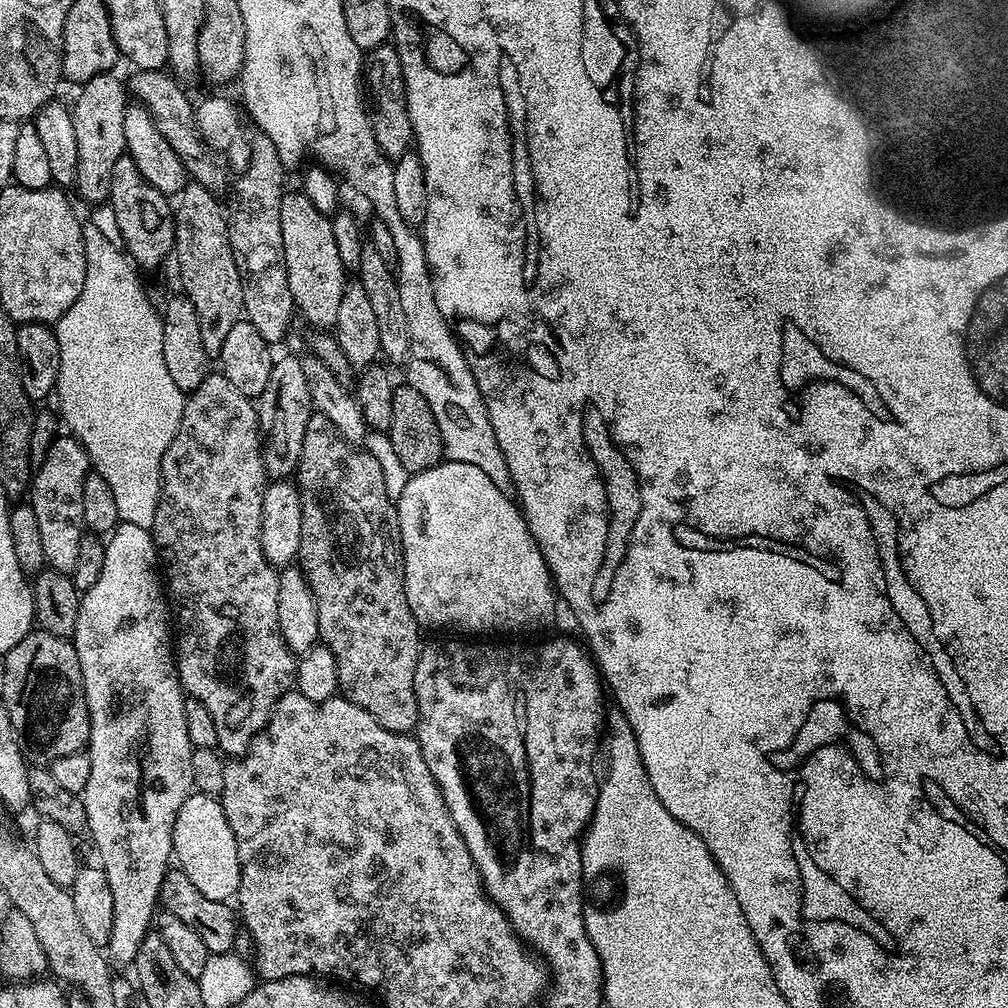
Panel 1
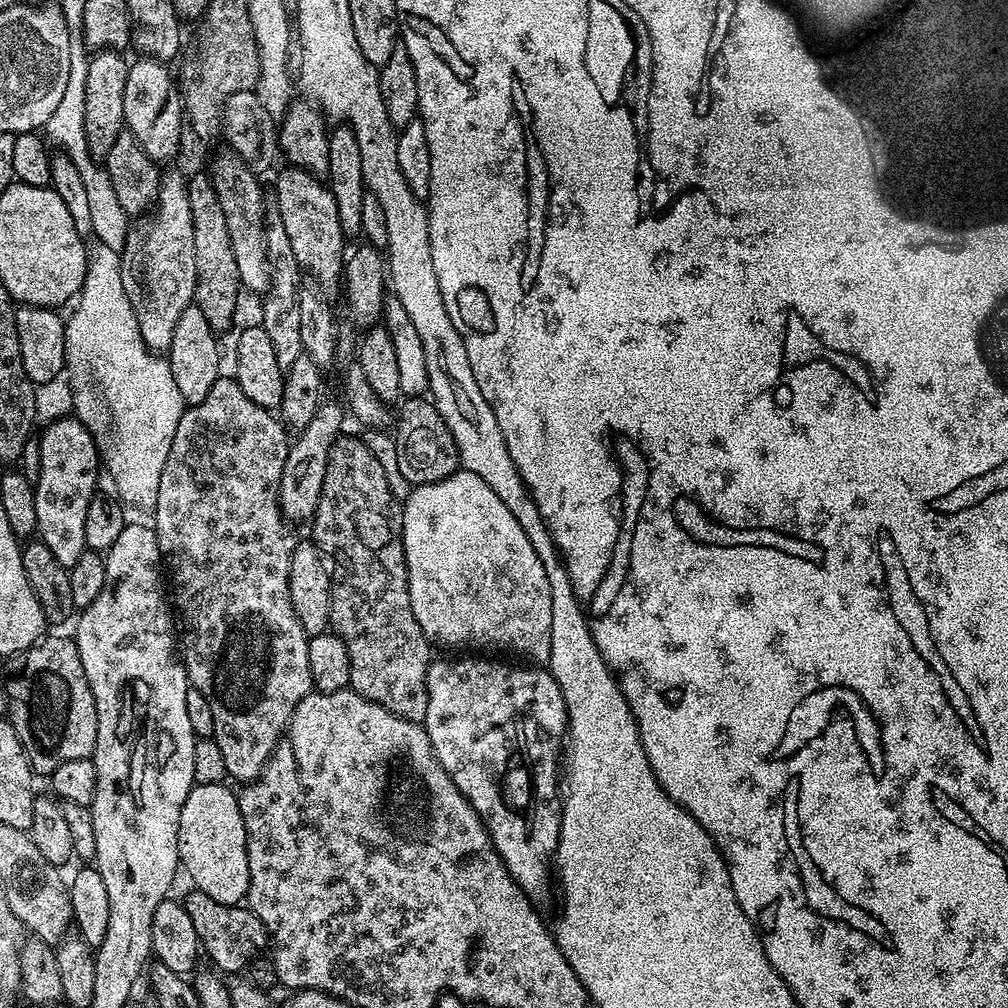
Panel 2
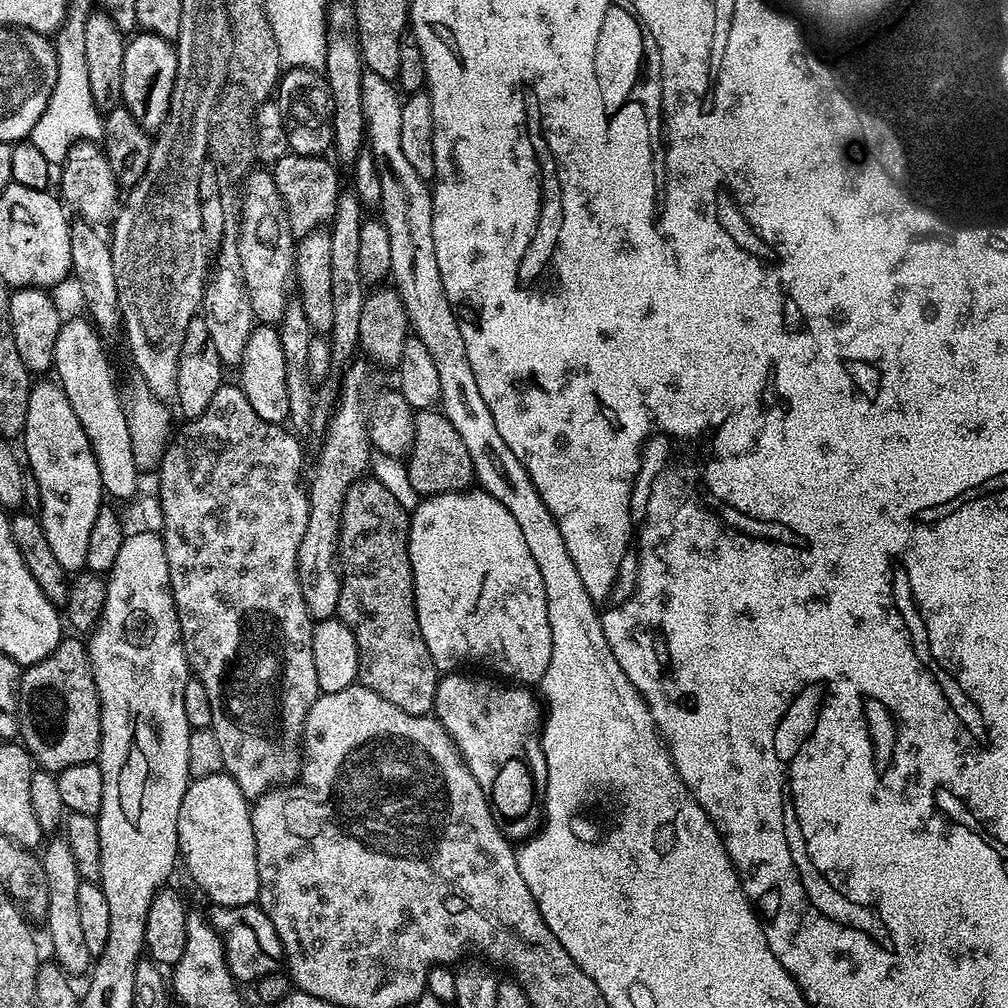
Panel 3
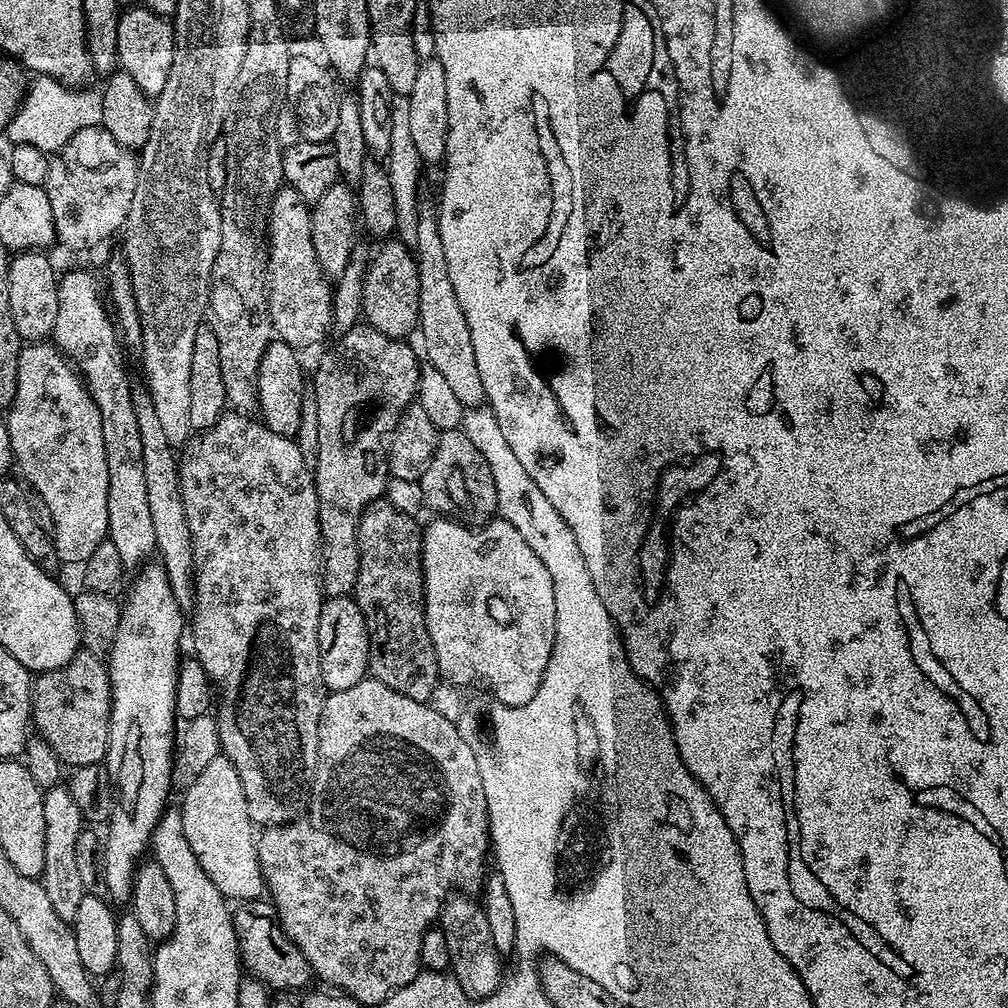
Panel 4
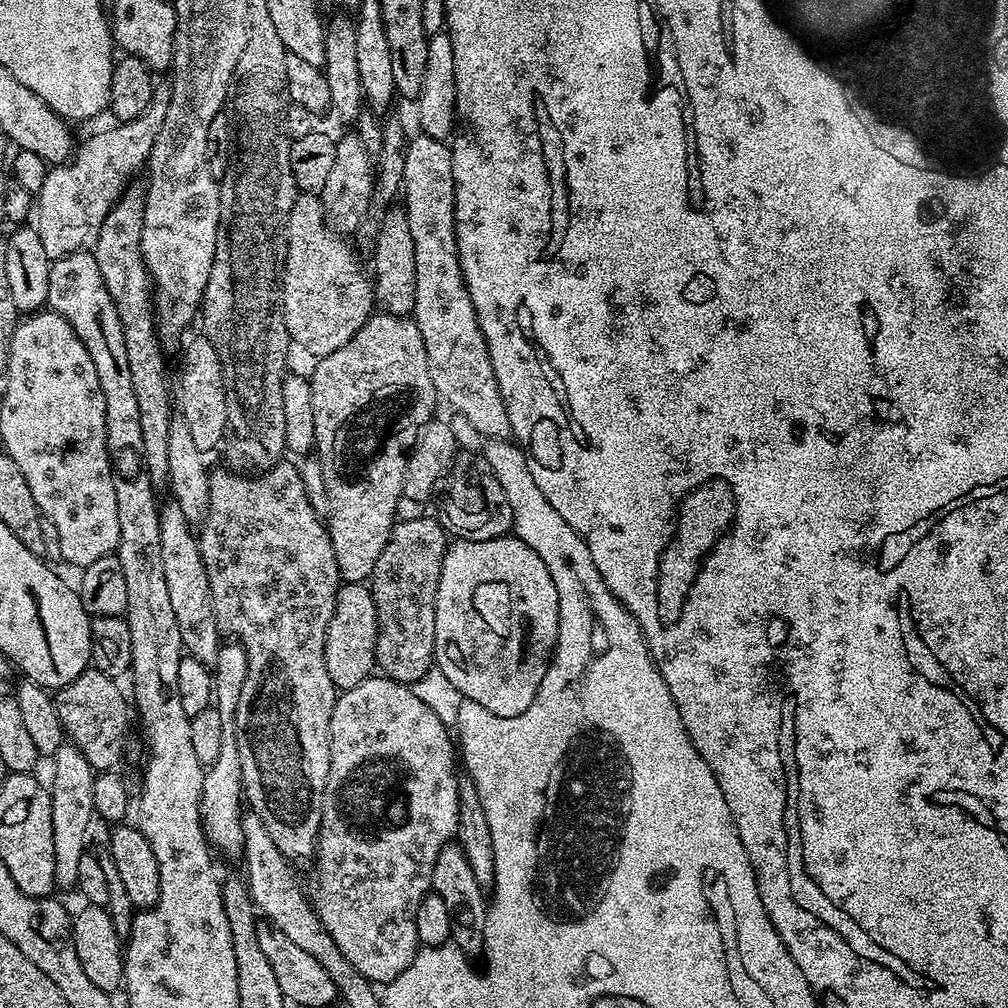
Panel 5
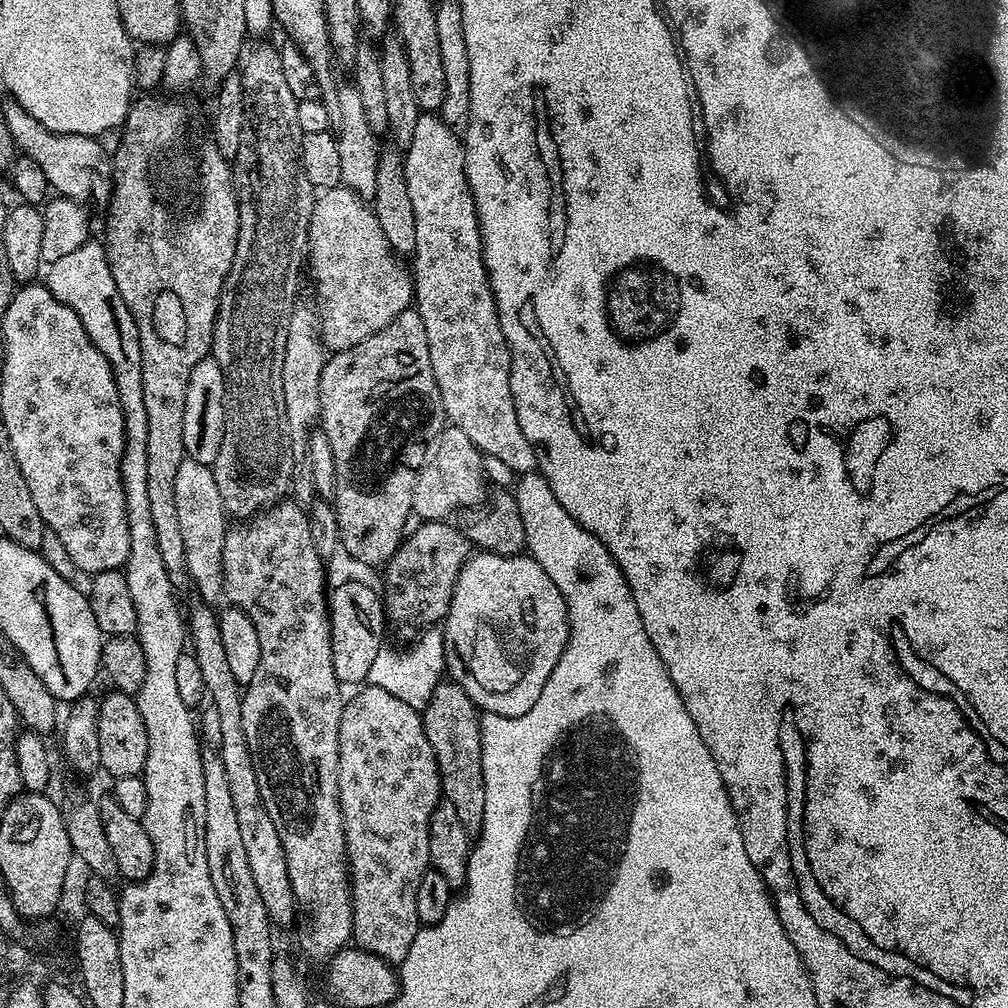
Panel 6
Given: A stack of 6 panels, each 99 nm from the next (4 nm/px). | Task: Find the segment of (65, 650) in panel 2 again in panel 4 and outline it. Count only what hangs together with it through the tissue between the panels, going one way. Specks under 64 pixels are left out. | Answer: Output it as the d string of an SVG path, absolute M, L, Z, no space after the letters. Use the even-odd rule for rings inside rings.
M78 651L66 666L41 672L32 686L31 727L49 744L61 765L81 768L99 764L108 755L112 687L108 665L86 651Z

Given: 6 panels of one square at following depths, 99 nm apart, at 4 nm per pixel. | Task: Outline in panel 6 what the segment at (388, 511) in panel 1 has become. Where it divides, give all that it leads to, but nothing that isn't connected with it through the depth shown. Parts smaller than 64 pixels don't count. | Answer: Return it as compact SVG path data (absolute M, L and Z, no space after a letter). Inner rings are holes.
M426 520L414 533L405 535L400 541L400 548L388 560L382 587L382 599L387 615L392 616L400 624L413 624L416 630L425 626L436 626L448 615L448 607L454 594L454 586L462 566L468 561L470 545L463 531L452 522L442 520Z

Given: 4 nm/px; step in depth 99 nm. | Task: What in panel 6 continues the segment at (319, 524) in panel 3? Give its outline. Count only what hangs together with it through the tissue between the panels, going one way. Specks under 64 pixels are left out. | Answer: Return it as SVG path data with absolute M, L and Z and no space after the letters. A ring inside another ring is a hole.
M409 310L398 314L390 326L378 330L378 334L370 334L358 346L350 346L341 352L332 352L324 361L322 378L320 379L320 418L319 427L326 434L326 442L330 442L330 450L334 458L334 476L336 478L336 498L334 507L336 509L336 521L340 523L340 542L343 551L349 552L360 564L380 564L387 565L392 555L399 550L400 541L404 539L403 526L406 516L412 512L412 491L416 485L417 470L424 467L425 460L428 459L430 445L436 437L444 431L446 427L446 417L442 398L438 390L438 382L434 378L434 370L430 366L430 346L426 342L426 326L422 326L420 313L415 310ZM400 456L413 456L413 468L407 464Z

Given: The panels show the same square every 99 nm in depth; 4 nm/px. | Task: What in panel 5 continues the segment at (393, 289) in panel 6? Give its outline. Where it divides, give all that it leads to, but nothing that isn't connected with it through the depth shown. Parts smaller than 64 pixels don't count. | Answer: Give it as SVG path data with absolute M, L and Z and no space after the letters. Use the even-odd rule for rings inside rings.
M300 192L296 205L288 219L288 257L284 259L282 273L282 307L284 321L288 331L289 341L296 344L304 352L309 352L312 358L326 354L334 354L338 346L346 346L358 330L374 312L374 284L364 273L361 257L351 243L343 235L337 234L330 227L325 214L324 205L320 203L319 195L311 192Z

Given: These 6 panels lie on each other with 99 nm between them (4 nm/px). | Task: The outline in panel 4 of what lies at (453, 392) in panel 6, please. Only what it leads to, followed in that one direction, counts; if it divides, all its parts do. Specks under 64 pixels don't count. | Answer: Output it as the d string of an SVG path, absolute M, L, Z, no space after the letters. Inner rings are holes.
M428 206L421 207L416 220L414 255L418 266L420 283L420 322L418 336L424 339L427 363L454 390L454 395L465 406L480 406L485 403L482 378L478 378L478 362L474 362L474 346L470 343L470 328L466 326L466 316L458 306L454 286L450 286L450 274L446 274L446 258L442 254L442 238L438 234L436 213Z

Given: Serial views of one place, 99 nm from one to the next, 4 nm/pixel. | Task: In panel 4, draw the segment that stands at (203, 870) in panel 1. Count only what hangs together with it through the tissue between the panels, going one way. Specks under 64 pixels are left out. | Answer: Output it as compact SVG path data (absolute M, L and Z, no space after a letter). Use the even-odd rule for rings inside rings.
M222 754L215 756L190 783L179 813L183 833L195 857L225 899L232 902L259 899L266 885L257 862L256 832L246 807L245 791L233 763Z

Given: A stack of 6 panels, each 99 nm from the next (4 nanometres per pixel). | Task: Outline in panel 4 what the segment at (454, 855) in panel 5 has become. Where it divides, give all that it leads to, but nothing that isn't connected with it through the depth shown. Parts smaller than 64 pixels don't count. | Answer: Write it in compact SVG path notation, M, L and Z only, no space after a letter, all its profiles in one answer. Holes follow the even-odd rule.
M460 898L445 900L440 910L439 927L446 934L446 950L450 950L450 972L456 977L458 986L472 1000L482 1000L498 990L500 981L506 975L506 968L500 965L502 953L494 946L494 937L490 934L490 922L486 922L486 914L475 899Z

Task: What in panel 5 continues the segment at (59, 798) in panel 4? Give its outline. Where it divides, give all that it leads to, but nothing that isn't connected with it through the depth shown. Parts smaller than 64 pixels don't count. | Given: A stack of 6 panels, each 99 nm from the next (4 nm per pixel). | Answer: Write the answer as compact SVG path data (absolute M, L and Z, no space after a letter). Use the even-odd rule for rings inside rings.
M63 742L50 757L52 768L52 821L54 822L54 878L57 889L75 889L78 862L86 854L88 827L94 821L94 778L96 772L86 762L86 754L71 742Z

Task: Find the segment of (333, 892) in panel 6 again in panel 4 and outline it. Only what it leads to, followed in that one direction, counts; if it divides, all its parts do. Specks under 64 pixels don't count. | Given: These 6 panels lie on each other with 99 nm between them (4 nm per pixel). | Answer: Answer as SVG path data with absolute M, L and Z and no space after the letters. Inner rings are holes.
M225 410L214 422L214 426L193 435L188 443L179 449L178 478L182 506L186 510L186 522L192 535L194 603L190 609L190 640L192 636L192 648L196 651L193 652L195 660L200 663L202 670L206 670L218 693L218 707L214 715L220 731L220 750L238 772L253 825L291 824L301 819L303 812L300 811L308 800L308 783L313 783L316 774L316 759L320 749L318 726L326 695L322 682L322 666L318 658L318 614L326 597L322 583L322 545L314 472L306 466L306 462L302 462L302 450L298 450L293 437L274 434L274 430L270 430L251 415Z

